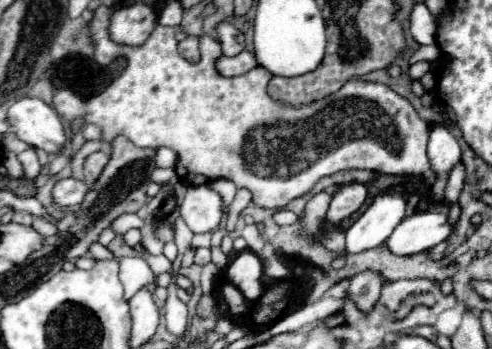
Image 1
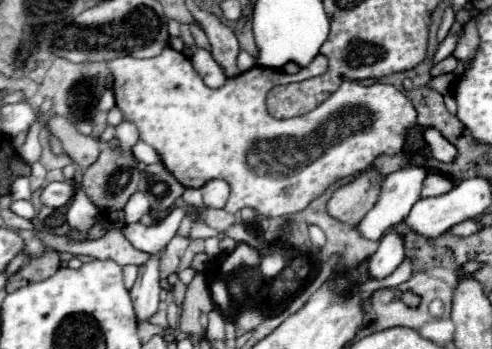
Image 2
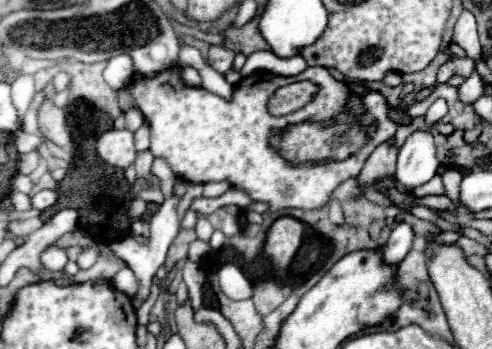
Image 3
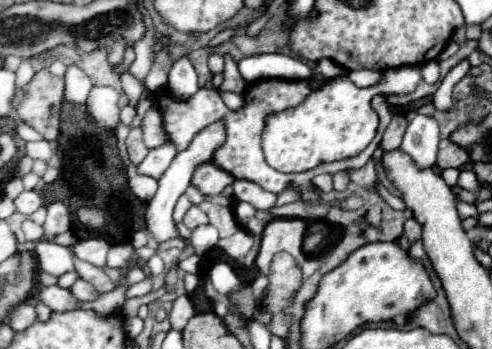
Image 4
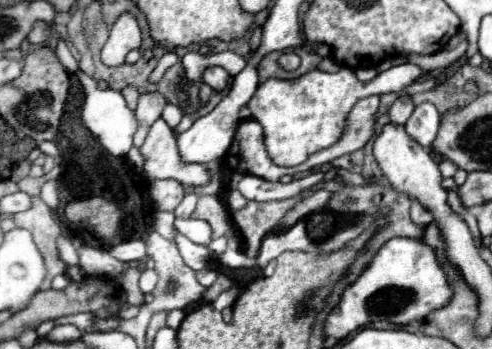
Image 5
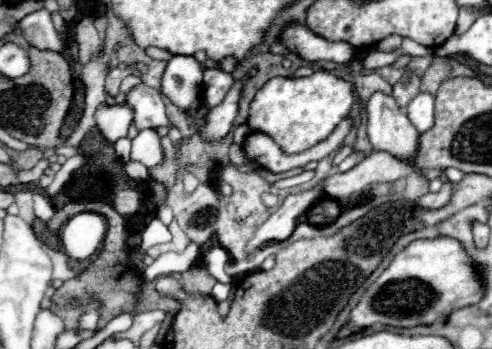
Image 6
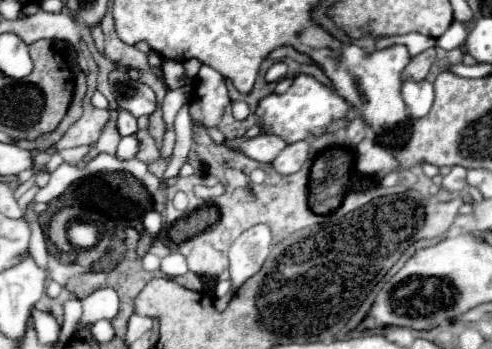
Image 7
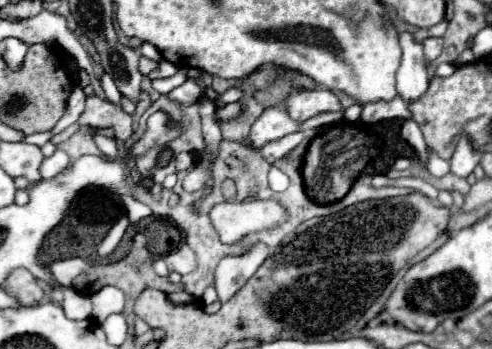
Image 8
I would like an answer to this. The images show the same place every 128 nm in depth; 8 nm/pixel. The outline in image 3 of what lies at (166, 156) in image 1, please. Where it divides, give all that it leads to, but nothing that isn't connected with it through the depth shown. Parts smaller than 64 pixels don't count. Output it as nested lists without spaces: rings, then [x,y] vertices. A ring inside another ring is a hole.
[[[144,122],[142,128],[134,134],[134,142],[136,142],[136,150],[138,150],[138,152],[148,150],[148,146],[150,146],[150,132],[148,132],[148,124],[146,124],[146,122]]]

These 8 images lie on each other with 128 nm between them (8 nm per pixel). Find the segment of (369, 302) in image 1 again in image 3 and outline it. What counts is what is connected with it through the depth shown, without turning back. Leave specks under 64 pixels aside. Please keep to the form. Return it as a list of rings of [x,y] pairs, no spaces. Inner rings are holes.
[[[404,222],[398,224],[398,226],[392,230],[392,234],[390,234],[388,242],[384,244],[384,248],[380,250],[384,262],[386,262],[388,266],[398,266],[398,264],[406,258],[406,254],[410,252],[412,240],[414,240],[412,228],[410,228],[408,224],[404,224]]]

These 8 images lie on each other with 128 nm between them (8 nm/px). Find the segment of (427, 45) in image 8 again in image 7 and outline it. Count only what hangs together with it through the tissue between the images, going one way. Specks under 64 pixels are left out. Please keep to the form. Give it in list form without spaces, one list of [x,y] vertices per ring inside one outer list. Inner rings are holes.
[[[428,48],[422,54],[414,56],[402,72],[402,82],[406,82],[406,80],[414,80],[414,82],[424,80],[430,66],[432,66],[432,62],[434,62],[434,58],[436,58],[436,48]]]

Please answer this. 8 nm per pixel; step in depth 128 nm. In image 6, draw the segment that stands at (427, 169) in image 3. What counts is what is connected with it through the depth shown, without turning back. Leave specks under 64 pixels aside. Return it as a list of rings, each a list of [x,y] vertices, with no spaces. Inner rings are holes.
[[[418,94],[408,104],[406,114],[420,134],[428,132],[434,126],[434,98],[430,94]]]

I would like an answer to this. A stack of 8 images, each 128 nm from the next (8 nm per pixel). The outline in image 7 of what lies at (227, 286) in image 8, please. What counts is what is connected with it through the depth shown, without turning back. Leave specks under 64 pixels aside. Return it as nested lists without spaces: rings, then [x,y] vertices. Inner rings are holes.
[[[256,224],[232,244],[228,256],[230,256],[230,280],[234,290],[238,290],[240,284],[244,284],[244,280],[254,276],[262,268],[268,256],[266,246],[270,246],[270,242],[272,242],[270,226]]]

